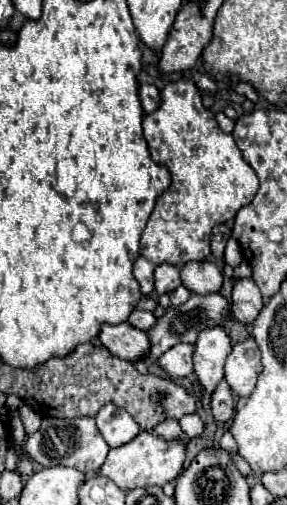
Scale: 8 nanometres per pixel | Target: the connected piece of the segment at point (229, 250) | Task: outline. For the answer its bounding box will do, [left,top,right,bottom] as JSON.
[224,239,242,267]

